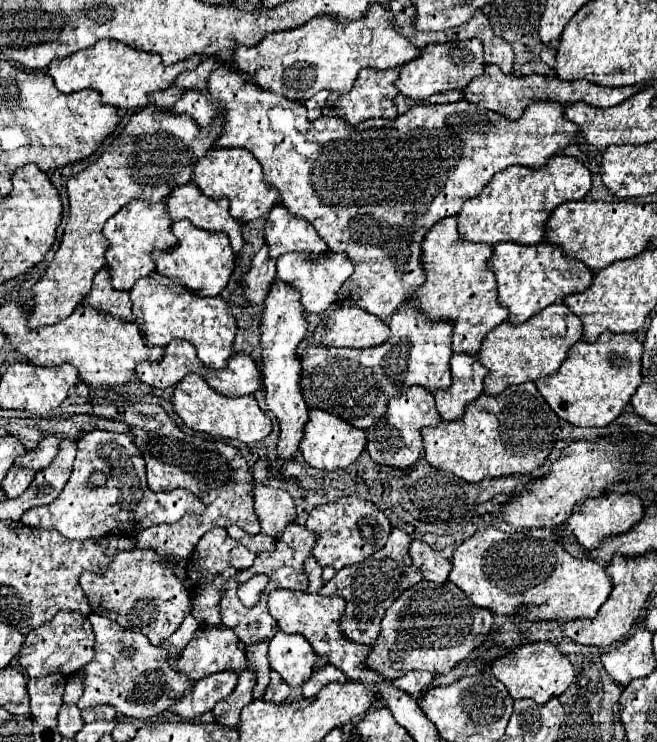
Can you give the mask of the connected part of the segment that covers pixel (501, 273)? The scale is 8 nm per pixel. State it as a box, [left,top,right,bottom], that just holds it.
[488,243,592,325]

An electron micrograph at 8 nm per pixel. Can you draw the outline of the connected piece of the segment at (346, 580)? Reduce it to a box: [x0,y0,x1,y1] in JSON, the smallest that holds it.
[320,529,424,647]

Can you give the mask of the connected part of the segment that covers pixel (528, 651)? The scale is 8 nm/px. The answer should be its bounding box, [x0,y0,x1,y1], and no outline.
[492,643,574,703]

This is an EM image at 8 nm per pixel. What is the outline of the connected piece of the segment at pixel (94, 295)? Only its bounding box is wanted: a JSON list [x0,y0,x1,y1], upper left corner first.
[84,267,134,321]

